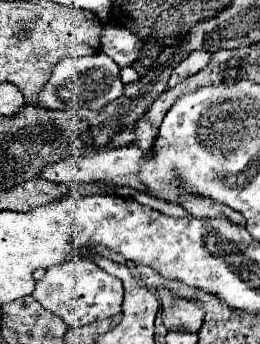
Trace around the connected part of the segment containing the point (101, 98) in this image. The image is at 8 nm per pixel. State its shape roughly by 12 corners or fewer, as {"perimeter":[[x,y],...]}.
{"perimeter":[[104,53],[64,57],[38,91],[44,109],[102,111],[122,95]]}

